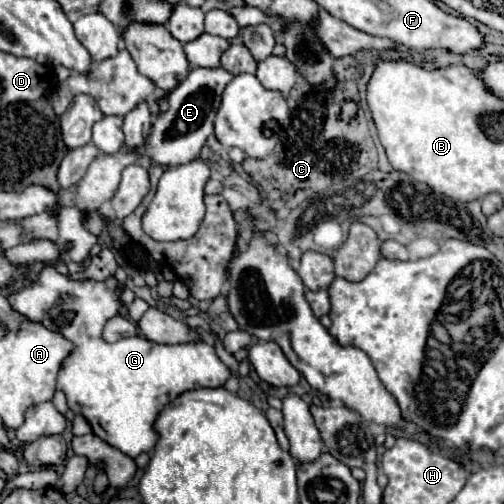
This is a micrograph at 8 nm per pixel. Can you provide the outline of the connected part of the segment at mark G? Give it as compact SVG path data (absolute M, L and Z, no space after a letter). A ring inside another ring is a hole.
M45 268L37 282L25 286L23 290L9 296L11 306L27 316L29 320L41 322L51 330L57 330L63 334L69 342L75 344L75 362L63 362L59 376L57 376L57 390L61 390L67 396L67 404L75 414L83 414L93 432L111 444L113 448L121 450L129 458L137 458L141 452L151 452L157 444L157 432L153 428L159 410L175 400L179 394L187 390L197 388L219 388L229 378L229 368L221 362L221 358L215 354L215 348L203 340L199 342L187 342L187 350L179 344L155 344L149 342L143 336L123 338L113 344L105 342L101 338L103 326L109 318L117 316L117 310L121 306L119 302L119 282L115 278L109 278L105 282L95 280L83 280L73 282L65 276L61 276L53 268Z

